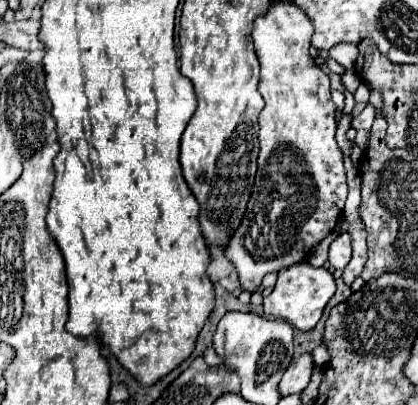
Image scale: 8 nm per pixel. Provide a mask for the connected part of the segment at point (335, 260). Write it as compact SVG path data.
M341 233L331 243L331 249L329 249L329 265L333 269L343 271L349 261L351 261L351 237L349 237L349 233Z

